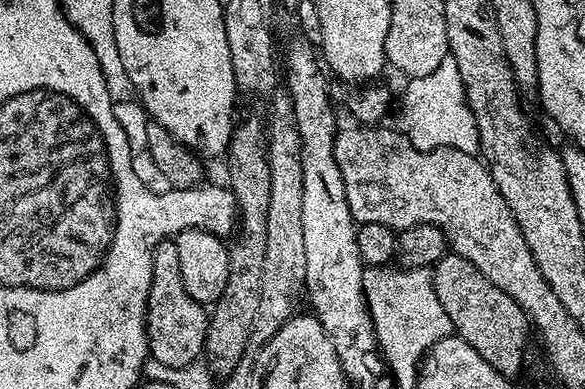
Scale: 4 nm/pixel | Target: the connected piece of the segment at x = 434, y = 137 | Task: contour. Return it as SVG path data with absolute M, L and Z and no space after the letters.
M452 57L444 59L427 77L409 79L401 95L400 130L420 151L434 151L450 147L468 155L477 155L481 150L475 117L467 105L463 89L463 77L459 77L459 65Z

